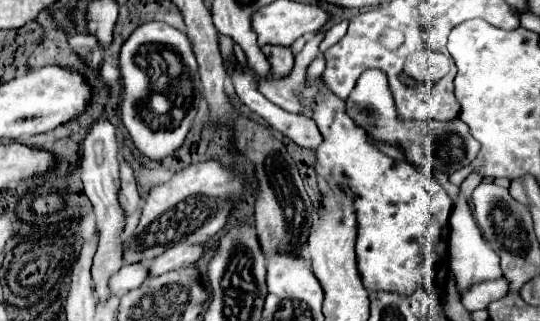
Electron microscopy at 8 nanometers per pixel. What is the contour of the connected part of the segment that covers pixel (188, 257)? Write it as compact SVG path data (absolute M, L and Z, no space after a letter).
M172 245L162 255L158 255L148 265L148 275L158 277L166 271L174 271L180 267L190 267L194 261L200 259L204 247L202 245Z

